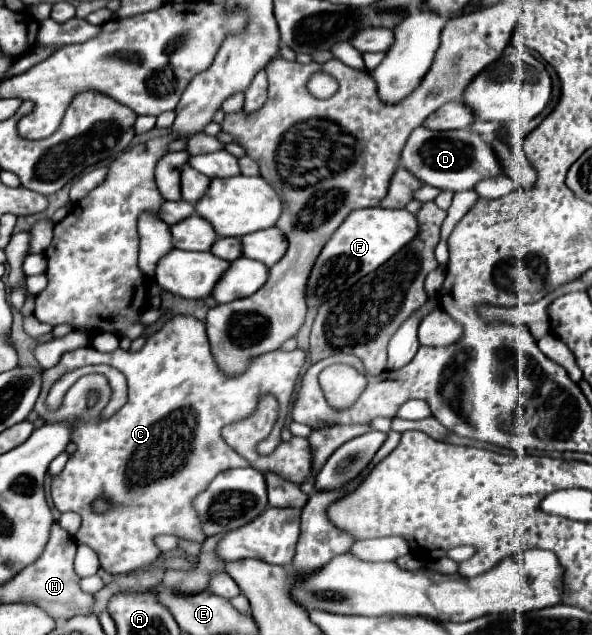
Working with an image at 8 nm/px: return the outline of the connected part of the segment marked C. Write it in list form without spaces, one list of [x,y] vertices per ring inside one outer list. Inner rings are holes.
[[[173,316],[157,334],[147,338],[147,344],[139,352],[125,352],[117,348],[111,354],[99,354],[91,346],[67,352],[57,366],[43,372],[43,388],[37,398],[35,412],[41,418],[45,418],[47,423],[63,420],[76,422],[73,426],[73,442],[77,444],[77,452],[71,456],[71,460],[67,460],[63,472],[53,476],[51,480],[51,498],[53,498],[55,508],[59,512],[77,512],[83,520],[79,532],[75,534],[75,544],[85,544],[93,548],[99,556],[101,568],[109,574],[127,574],[127,572],[133,572],[133,570],[139,570],[157,562],[163,556],[161,550],[153,542],[155,536],[159,534],[175,534],[183,540],[201,544],[205,540],[205,534],[201,530],[201,518],[197,510],[193,508],[195,496],[201,494],[219,472],[229,470],[229,468],[249,466],[245,458],[241,458],[235,450],[229,450],[229,446],[225,446],[223,438],[219,436],[223,426],[246,418],[254,411],[251,408],[252,411],[243,410],[241,413],[241,406],[257,406],[263,394],[267,394],[269,390],[279,390],[279,420],[273,428],[276,434],[270,434],[257,446],[257,451],[262,455],[273,452],[281,442],[281,431],[285,426],[287,412],[289,412],[289,400],[295,390],[303,364],[305,364],[305,352],[301,348],[295,348],[291,352],[275,350],[253,360],[245,374],[237,378],[223,376],[221,370],[217,370],[217,364],[213,362],[209,340],[205,334],[205,324],[193,316]],[[87,364],[109,364],[125,374],[127,386],[129,386],[129,400],[125,402],[125,406],[111,418],[101,418],[101,412],[109,402],[111,390],[109,390],[105,376],[91,374],[91,376],[79,378],[67,390],[59,409],[49,410],[45,404],[45,398],[53,382],[59,378],[59,374],[65,374],[69,370],[75,370]],[[91,392],[95,392],[99,400],[93,408],[87,408],[87,398]],[[97,498],[103,498],[111,504],[107,512],[99,514],[93,510],[93,502]]]

